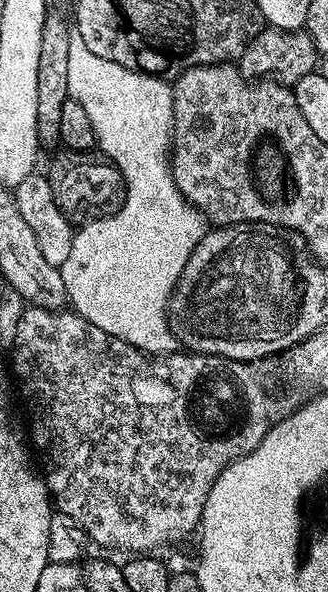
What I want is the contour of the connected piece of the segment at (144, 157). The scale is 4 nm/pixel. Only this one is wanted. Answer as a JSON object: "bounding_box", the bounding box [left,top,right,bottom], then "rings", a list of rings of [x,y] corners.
{"bounding_box":[59,36,207,356],"rings":[[[73,36],[69,39],[69,97],[74,102],[83,104],[83,109],[87,112],[87,117],[91,119],[91,128],[95,128],[95,136],[97,137],[97,146],[102,150],[104,157],[117,167],[117,170],[124,178],[125,196],[121,203],[121,208],[114,214],[106,214],[103,218],[95,218],[86,221],[86,226],[76,231],[75,241],[71,248],[71,256],[67,256],[67,260],[59,268],[63,276],[63,284],[65,285],[65,297],[68,305],[81,318],[86,318],[91,324],[95,324],[95,328],[103,328],[103,332],[107,332],[116,338],[122,338],[127,344],[131,344],[137,350],[148,351],[150,355],[157,356],[162,354],[174,353],[179,346],[177,338],[170,330],[168,319],[168,308],[170,296],[173,294],[174,288],[177,286],[178,277],[182,274],[183,268],[186,267],[187,260],[190,259],[191,252],[198,246],[199,240],[202,239],[207,232],[207,220],[201,211],[196,207],[190,207],[185,198],[178,190],[178,186],[174,182],[172,169],[170,168],[172,132],[174,122],[174,102],[172,85],[164,78],[158,75],[149,75],[140,70],[131,70],[123,68],[122,65],[115,64],[111,60],[107,60],[103,56],[95,56],[95,52],[91,52],[91,48],[87,48],[87,44],[83,44],[83,40]]]}

